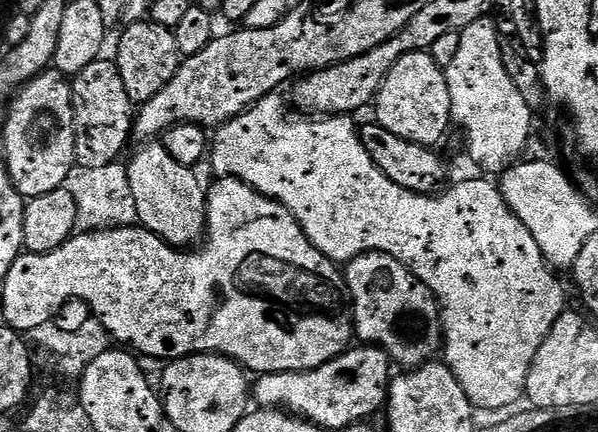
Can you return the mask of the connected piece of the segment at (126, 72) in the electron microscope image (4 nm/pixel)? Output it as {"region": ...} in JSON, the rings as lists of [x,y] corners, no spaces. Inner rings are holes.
{"region":[[[149,19],[137,21],[123,28],[122,38],[118,41],[118,57],[116,64],[120,71],[120,79],[124,79],[124,91],[128,91],[128,99],[135,106],[141,107],[145,101],[158,95],[172,83],[176,71],[184,60],[180,47],[176,47],[174,30],[160,27]]]}

